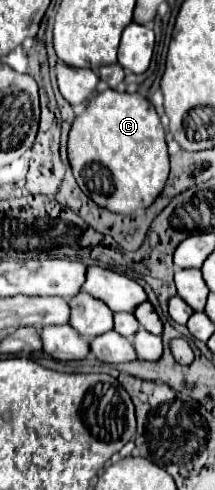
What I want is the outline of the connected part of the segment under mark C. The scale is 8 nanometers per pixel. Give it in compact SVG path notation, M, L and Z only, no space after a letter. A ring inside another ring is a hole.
M107 89L91 97L89 107L75 117L69 131L69 163L81 191L91 197L99 207L105 207L113 213L133 213L135 209L149 207L155 197L163 191L169 177L169 153L165 143L165 129L153 107L153 103L139 93L119 93Z

